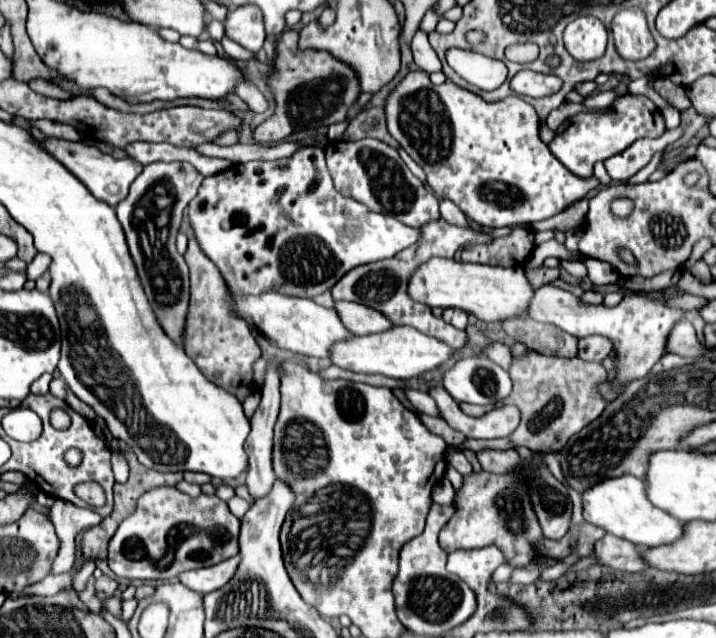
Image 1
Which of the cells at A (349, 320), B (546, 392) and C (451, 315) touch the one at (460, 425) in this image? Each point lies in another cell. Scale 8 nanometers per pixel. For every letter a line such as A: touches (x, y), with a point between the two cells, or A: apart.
A: apart
B: touches (486, 438)
C: apart

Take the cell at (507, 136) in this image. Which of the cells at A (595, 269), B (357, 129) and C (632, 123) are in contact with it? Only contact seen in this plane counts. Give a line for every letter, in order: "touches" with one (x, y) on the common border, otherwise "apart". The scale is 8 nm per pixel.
A: apart
B: touches (389, 130)
C: touches (565, 166)

